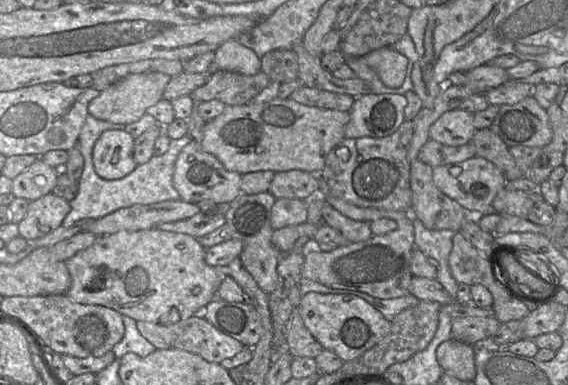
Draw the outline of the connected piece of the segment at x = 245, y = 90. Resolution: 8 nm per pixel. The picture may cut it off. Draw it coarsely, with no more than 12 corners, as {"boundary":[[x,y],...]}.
{"boundary":[[218,69],[190,96],[245,105],[270,83],[261,70]]}

